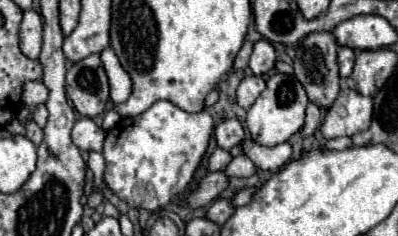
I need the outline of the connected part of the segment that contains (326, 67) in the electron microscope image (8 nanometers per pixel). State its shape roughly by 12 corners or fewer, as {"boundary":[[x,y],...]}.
{"boundary":[[304,37],[294,75],[318,107],[340,91],[336,37]]}

